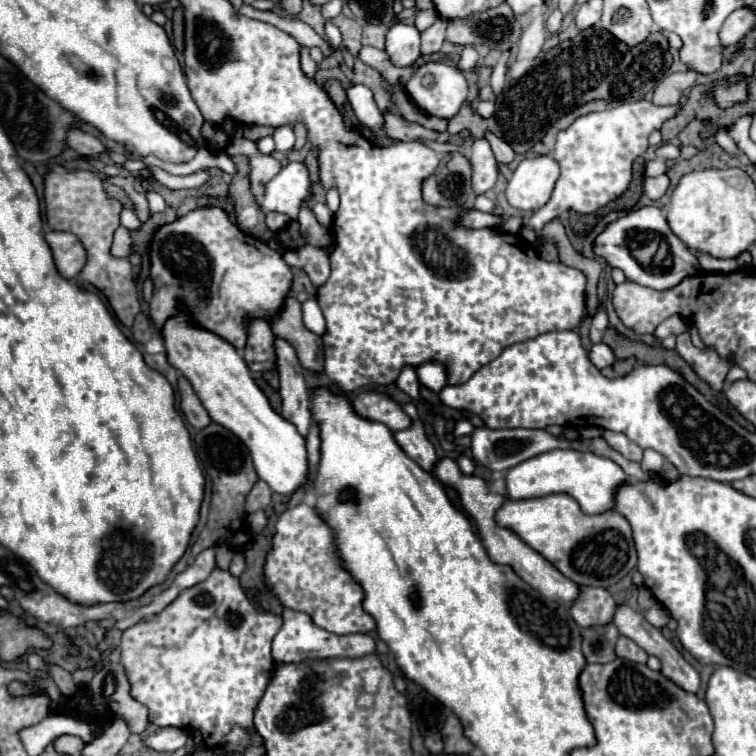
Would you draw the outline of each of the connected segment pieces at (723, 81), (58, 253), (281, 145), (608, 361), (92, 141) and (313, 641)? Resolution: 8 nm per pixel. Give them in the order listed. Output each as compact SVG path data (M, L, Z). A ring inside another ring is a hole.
M737 73L733 83L729 83L729 77L715 79L711 83L711 97L713 97L715 105L721 107L721 109L729 109L729 107L733 107L737 103L745 103L747 97L749 97L745 75Z
M61 231L45 233L45 241L51 247L57 271L65 279L75 279L87 259L81 241L73 233L61 233Z
M277 127L273 139L275 139L275 149L279 149L279 151L293 149L295 135L293 135L293 129L291 127Z
M595 343L595 345L591 347L591 351L589 351L589 359L591 359L591 363L593 363L595 367L603 369L603 367L607 367L607 365L613 365L615 355L613 355L611 347L605 347L605 343Z
M69 127L65 131L65 145L85 157L99 157L101 153L105 153L105 147L101 145L101 141L97 141L93 135L81 131L79 127Z
M285 609L283 611L283 627L273 639L273 659L275 663L301 663L305 659L333 659L333 657L363 657L375 653L375 641L365 633L349 633L335 635L313 623L307 613Z

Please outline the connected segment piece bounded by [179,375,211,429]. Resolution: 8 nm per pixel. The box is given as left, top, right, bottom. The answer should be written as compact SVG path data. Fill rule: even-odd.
M181 375L179 377L179 391L181 391L181 409L187 417L187 421L195 427L195 429L205 429L211 423L211 417L207 415L205 407L201 405L199 397L195 395L191 383Z

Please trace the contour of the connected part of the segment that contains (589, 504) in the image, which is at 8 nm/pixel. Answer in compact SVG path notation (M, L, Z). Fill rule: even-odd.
M553 449L541 453L517 467L509 469L507 473L507 487L521 499L521 495L551 495L551 493L567 493L571 495L583 513L605 513L617 511L615 499L617 491L623 485L631 485L631 477L611 459L589 453L589 451L575 451L575 449Z

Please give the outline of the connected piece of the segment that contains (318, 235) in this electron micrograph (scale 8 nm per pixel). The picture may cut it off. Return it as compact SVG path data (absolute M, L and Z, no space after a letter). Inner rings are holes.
M303 207L299 211L299 225L301 225L301 235L305 237L307 245L313 245L313 247L327 247L329 245L329 231L319 227L315 215L311 213L311 209Z

